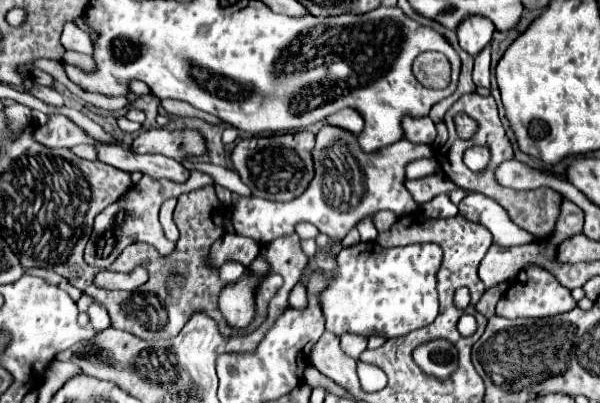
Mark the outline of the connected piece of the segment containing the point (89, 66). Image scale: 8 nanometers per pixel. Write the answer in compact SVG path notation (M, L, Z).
M66 51L62 61L68 63L68 65L74 65L74 67L80 67L86 73L94 73L96 71L96 61L90 55L82 55L82 53L76 53L76 51Z

